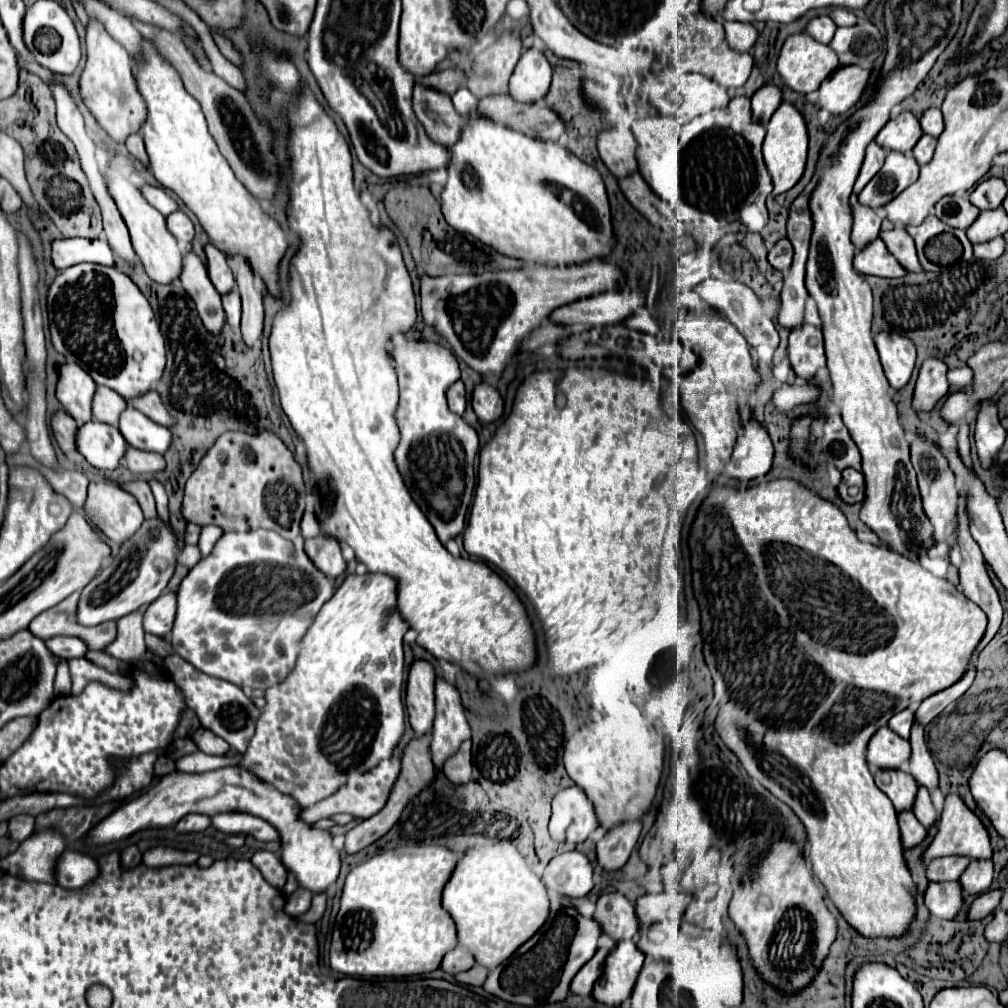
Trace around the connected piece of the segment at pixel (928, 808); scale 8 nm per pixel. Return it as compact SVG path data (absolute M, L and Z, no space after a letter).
M919 786L917 800L915 800L915 806L913 806L913 814L915 814L917 820L919 820L923 826L927 826L927 828L935 826L935 820L939 820L939 812L935 810L935 806L933 806L933 802L931 802L931 798L929 798L927 788L921 788L921 786Z

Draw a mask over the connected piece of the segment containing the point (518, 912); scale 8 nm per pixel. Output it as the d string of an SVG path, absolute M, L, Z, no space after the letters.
M501 840L483 848L473 848L459 860L451 880L443 890L443 908L451 914L451 918L457 924L459 946L467 948L475 956L477 964L491 970L503 964L507 956L513 956L515 948L519 948L519 944L525 944L531 936L535 936L535 932L539 932L539 928L547 922L549 896L545 884L529 870L525 858L517 852L511 840Z

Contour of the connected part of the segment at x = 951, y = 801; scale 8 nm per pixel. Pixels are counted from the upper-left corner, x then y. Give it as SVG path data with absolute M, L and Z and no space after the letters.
M959 794L947 796L945 808L941 812L941 820L937 824L937 836L935 842L929 846L929 850L925 852L925 862L931 862L933 858L941 858L941 856L969 856L973 860L981 860L981 858L991 860L993 856L989 830L981 822L981 818L965 806Z

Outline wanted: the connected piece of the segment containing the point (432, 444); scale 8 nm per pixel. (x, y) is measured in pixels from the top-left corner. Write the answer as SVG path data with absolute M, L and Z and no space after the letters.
M407 340L405 346L391 352L391 360L395 362L399 382L395 420L401 432L399 446L395 448L395 464L411 498L445 544L465 526L465 512L475 486L473 462L479 450L477 432L447 408L445 392L459 380L459 362L449 348L429 340Z

